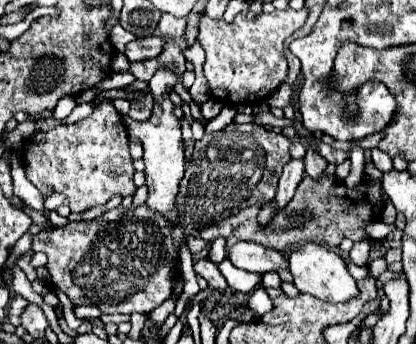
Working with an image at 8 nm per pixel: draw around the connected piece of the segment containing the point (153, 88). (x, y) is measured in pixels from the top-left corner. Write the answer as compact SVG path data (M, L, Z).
M158 70L152 80L150 80L150 92L156 100L154 106L154 118L150 118L148 122L138 122L131 119L128 115L123 115L123 123L128 130L130 136L136 136L142 146L144 146L144 164L146 164L146 186L148 186L148 206L156 212L162 212L164 216L170 216L170 220L174 220L174 198L178 194L178 182L182 180L182 172L184 172L184 162L182 162L182 146L180 146L180 120L172 114L174 104L170 102L170 98L166 96L168 90L172 90L172 86L176 84L176 76L168 70Z

